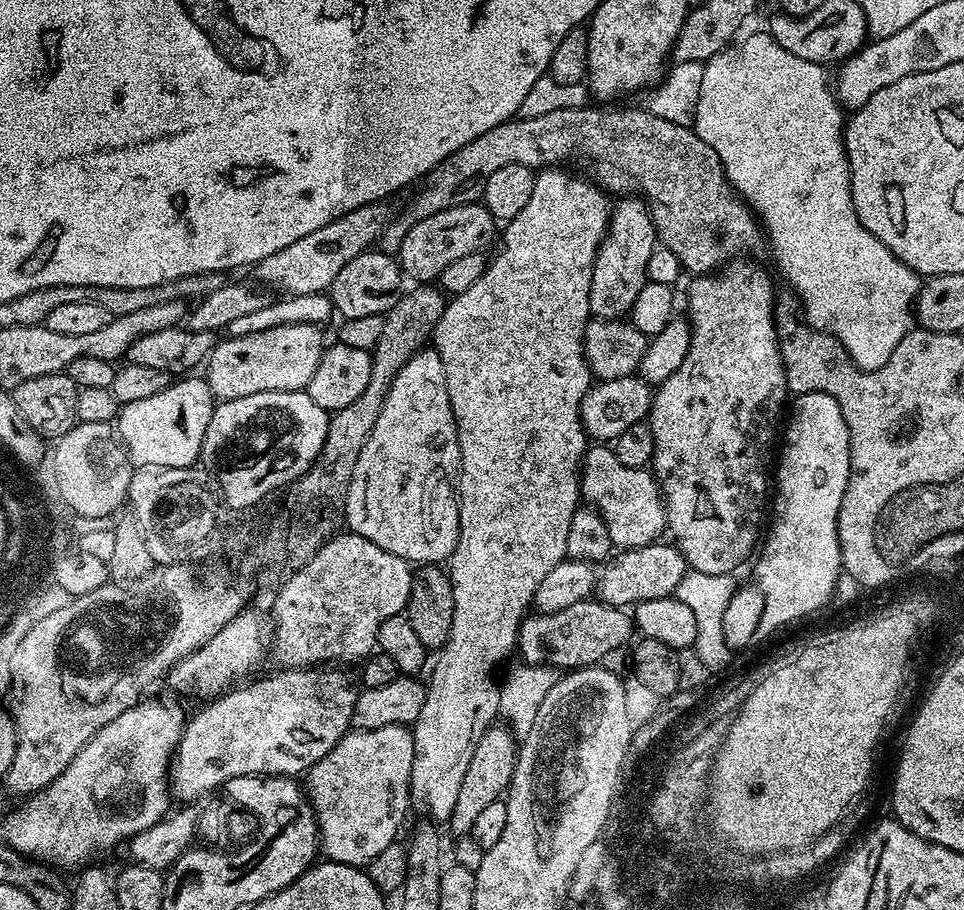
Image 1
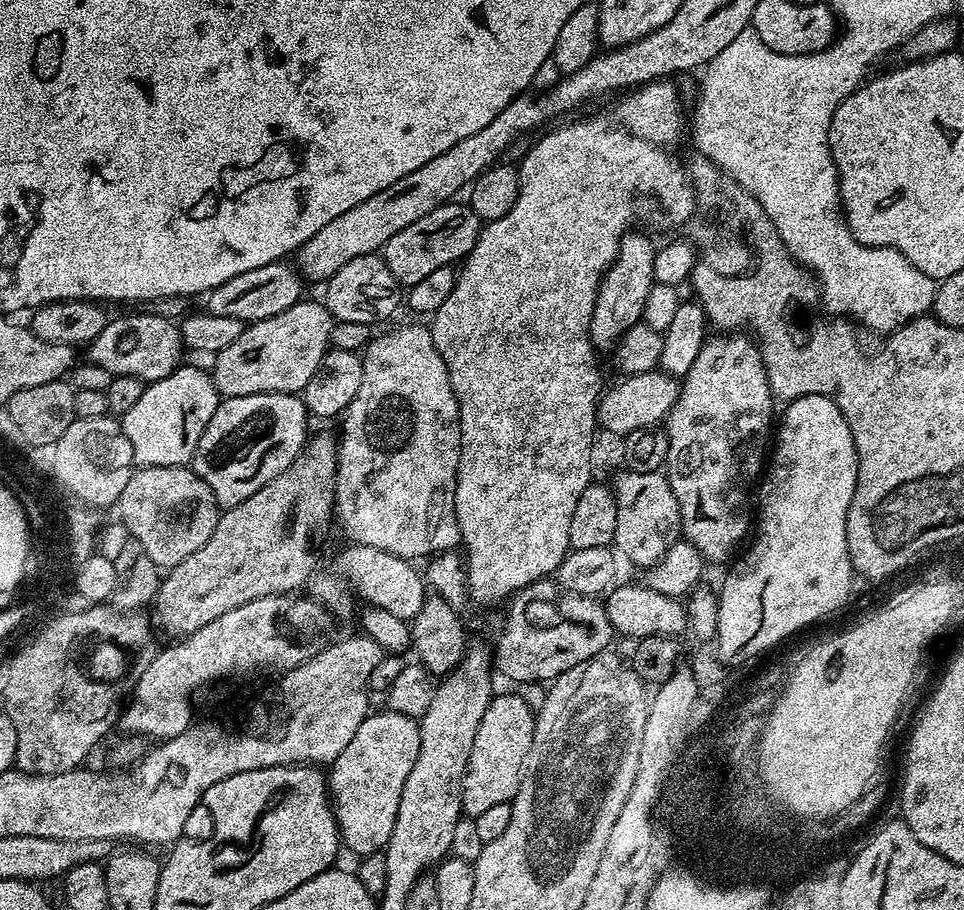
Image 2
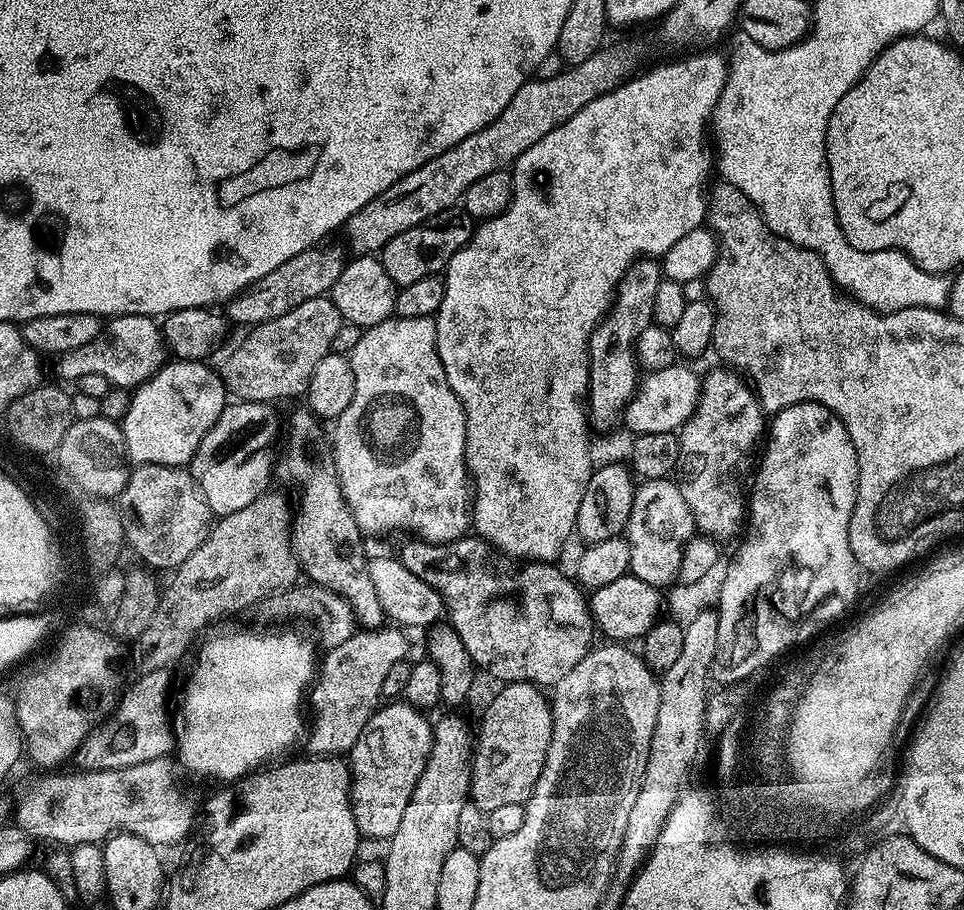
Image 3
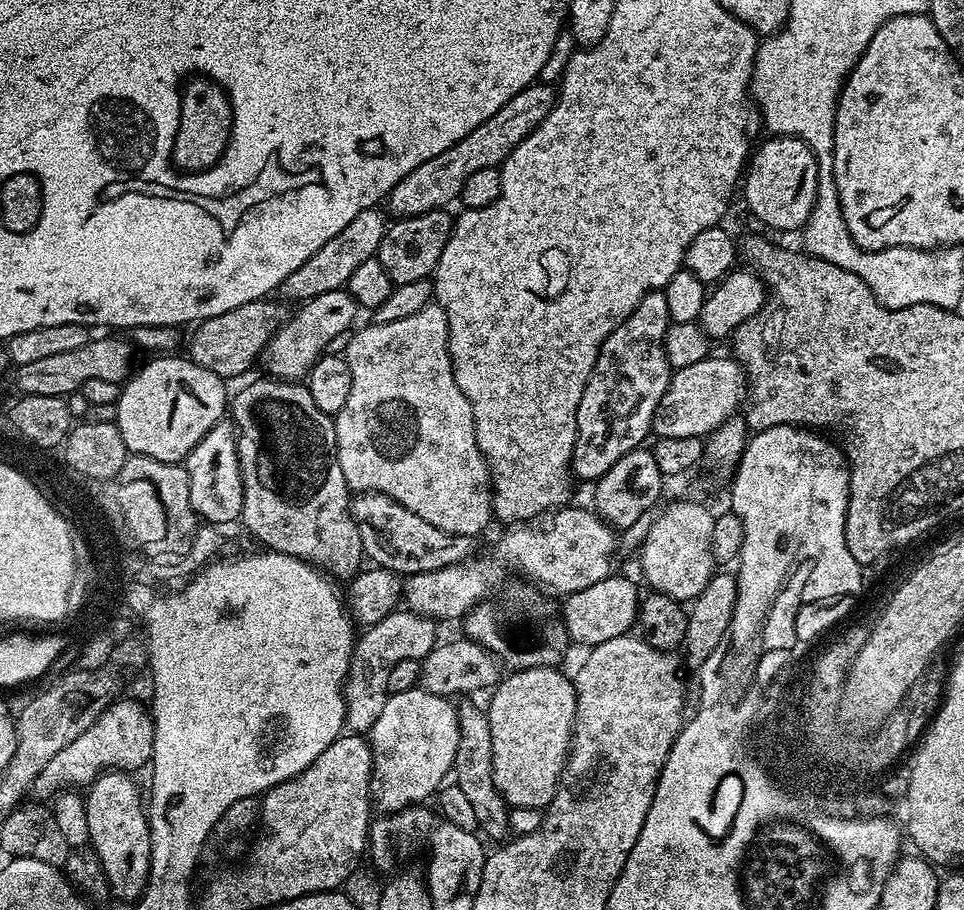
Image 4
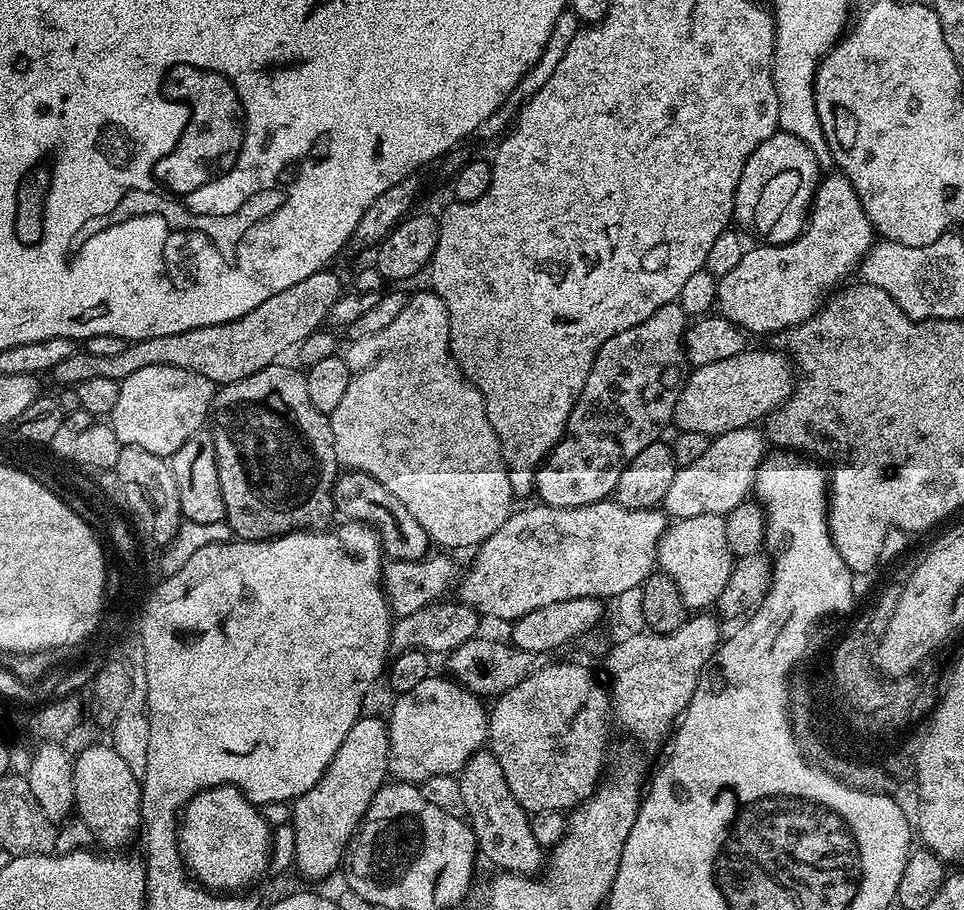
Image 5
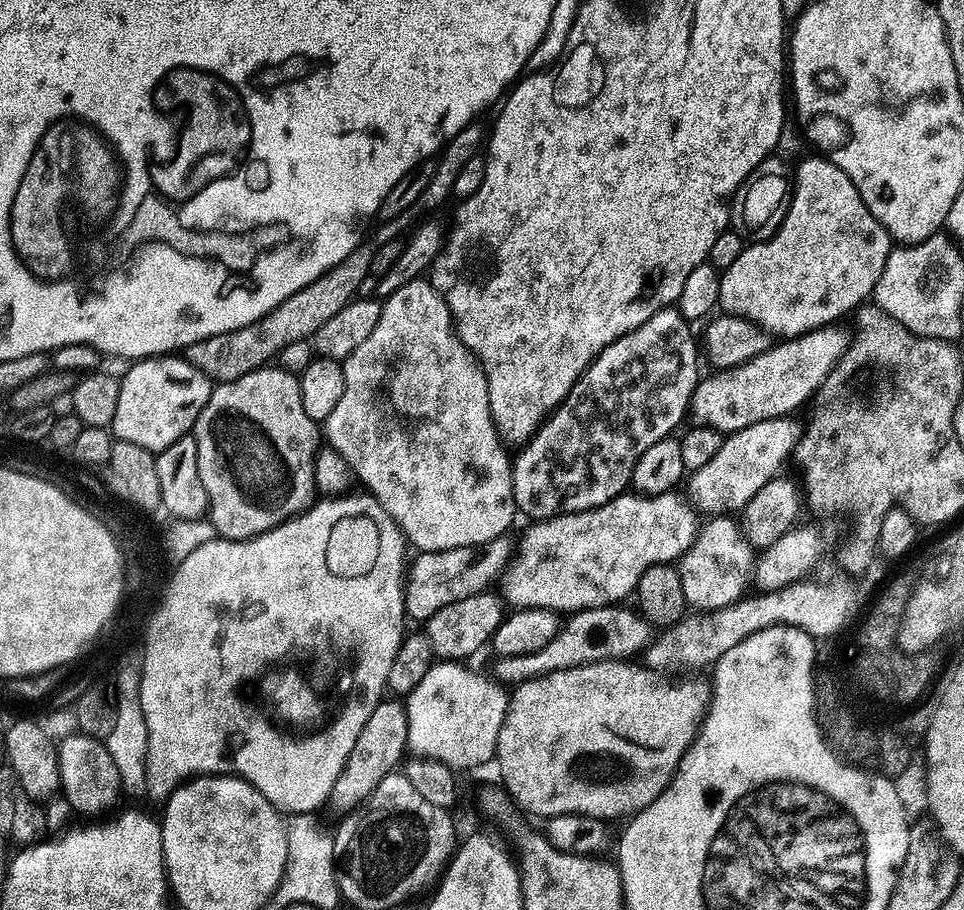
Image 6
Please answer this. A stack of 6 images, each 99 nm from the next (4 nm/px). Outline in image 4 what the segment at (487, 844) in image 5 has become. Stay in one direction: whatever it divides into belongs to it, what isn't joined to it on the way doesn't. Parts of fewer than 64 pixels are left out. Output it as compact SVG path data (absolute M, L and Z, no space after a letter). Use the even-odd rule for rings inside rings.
M461 703L456 710L460 737L458 738L458 754L454 765L454 782L466 793L466 799L470 801L470 807L474 810L474 818L479 831L485 837L488 835L490 839L496 840L495 842L500 842L510 832L508 826L510 805L505 800L504 795L494 786L494 774L492 773L494 742L492 741L492 731L488 725L485 709L481 705L479 708L476 704L463 704Z

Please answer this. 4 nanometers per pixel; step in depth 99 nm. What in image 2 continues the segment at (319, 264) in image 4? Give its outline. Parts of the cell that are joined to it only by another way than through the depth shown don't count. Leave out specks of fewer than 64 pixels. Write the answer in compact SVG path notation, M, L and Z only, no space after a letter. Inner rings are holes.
M277 262L258 266L258 270L246 270L246 274L238 274L238 278L230 278L222 282L220 289L207 297L207 311L222 318L238 318L245 322L274 318L274 314L282 314L282 310L290 310L290 306L299 304L305 295L305 281L295 267L288 262Z

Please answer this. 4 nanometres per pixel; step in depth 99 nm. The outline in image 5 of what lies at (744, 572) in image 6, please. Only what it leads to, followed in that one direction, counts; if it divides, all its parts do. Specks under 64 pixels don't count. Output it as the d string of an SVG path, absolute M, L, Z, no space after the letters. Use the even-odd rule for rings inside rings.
M699 514L669 523L656 551L656 563L659 571L674 578L674 586L678 586L678 594L682 594L682 602L688 609L711 609L722 590L726 590L734 563L732 551L726 542L724 516Z

